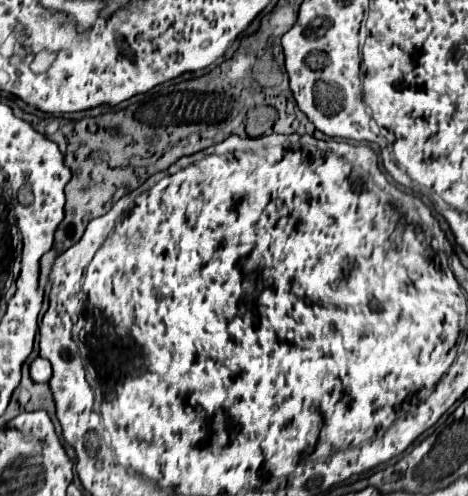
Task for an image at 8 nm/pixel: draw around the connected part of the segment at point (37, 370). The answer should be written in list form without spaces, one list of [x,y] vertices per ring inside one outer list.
[[[38,356],[38,358],[30,364],[30,376],[32,376],[34,382],[48,382],[50,376],[52,376],[52,366],[50,366],[50,362]]]

